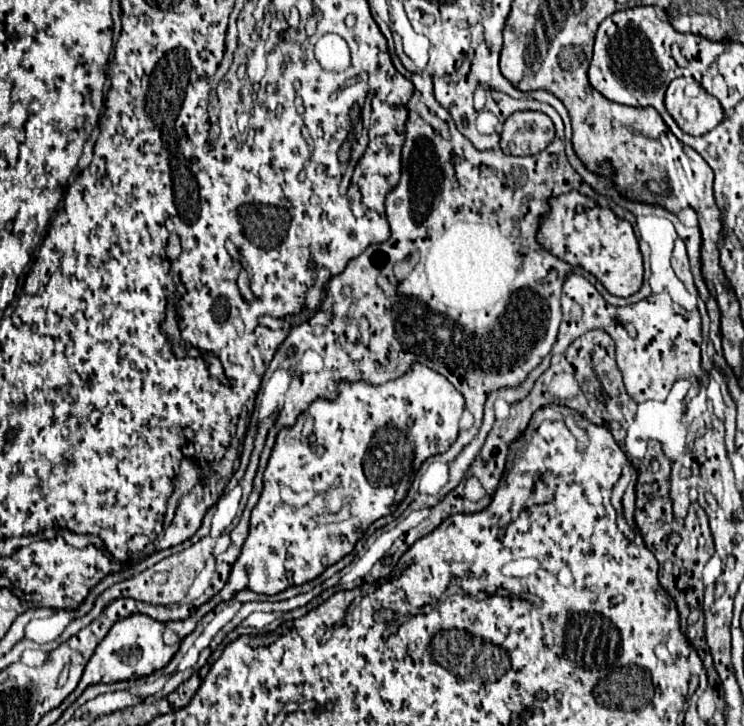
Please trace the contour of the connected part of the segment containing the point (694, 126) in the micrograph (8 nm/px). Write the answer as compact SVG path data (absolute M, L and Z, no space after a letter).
M674 79L666 89L666 109L678 127L688 135L704 135L722 121L722 107L716 97L704 91L694 79Z

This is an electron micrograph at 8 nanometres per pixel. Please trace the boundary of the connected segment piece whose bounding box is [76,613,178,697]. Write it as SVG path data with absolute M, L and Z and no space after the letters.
M130 615L118 623L112 625L112 629L108 631L108 635L102 639L102 643L96 647L94 655L90 657L84 675L76 687L78 697L82 695L82 691L94 683L116 683L116 681L126 681L132 677L144 677L144 675L152 675L154 671L166 667L170 663L170 659L174 657L174 653L178 651L178 645L164 645L162 641L162 633L164 633L164 623L152 621L146 615Z

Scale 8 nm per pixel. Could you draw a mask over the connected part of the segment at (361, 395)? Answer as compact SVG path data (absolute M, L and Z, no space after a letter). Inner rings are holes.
M414 363L410 373L402 375L402 377L398 377L398 379L394 379L394 381L388 381L386 385L372 387L372 385L368 385L366 381L342 383L340 395L338 395L336 401L316 399L316 401L310 405L310 411L306 413L306 415L310 415L310 417L314 419L314 437L316 437L316 441L314 441L312 447L308 447L308 451L306 451L306 447L304 447L304 451L280 451L282 447L278 447L280 443L276 443L276 447L274 447L274 451L272 451L272 457L270 457L270 461L268 461L268 467L266 467L266 471L264 471L264 491L262 491L262 495L260 495L258 505L256 505L254 511L252 511L250 535L248 535L248 539L244 541L242 553L240 553L238 561L234 563L234 567L232 567L232 571L230 571L230 577L228 577L224 589L222 589L216 597L212 597L212 601L210 601L212 607L214 607L216 603L220 603L220 601L232 599L232 597L234 597L238 591L242 591L242 589L250 589L250 591L264 593L264 595L276 595L276 593L288 589L290 585L302 585L302 583L306 583L306 581L316 579L316 577L322 575L330 565L338 563L344 555L348 555L348 553L354 549L354 545L362 539L362 535L366 533L366 529L368 529L376 519L380 519L380 517L384 517L384 515L388 515L388 513L394 513L394 509L398 507L396 491L400 489L400 485L406 483L406 481L410 481L410 479L414 477L414 471L418 471L422 463L429 458L430 455L444 453L444 451L450 447L450 443L452 443L452 441L456 439L456 435L458 435L458 421L460 421L462 411L464 411L464 399L462 399L462 395L454 389L454 385L452 385L446 377L438 375L436 371L432 371L432 369L428 369L426 365L420 365L420 363ZM344 499L348 499L346 507L348 507L350 513L348 513L348 517L338 517L338 513L344 509Z

